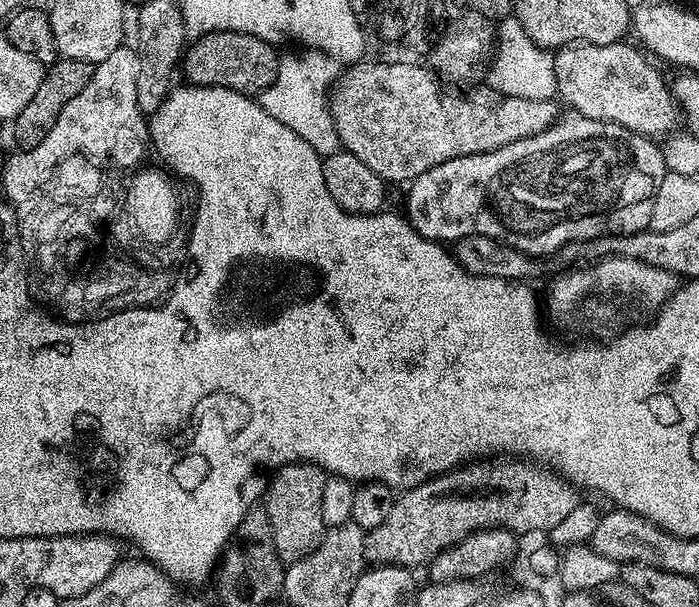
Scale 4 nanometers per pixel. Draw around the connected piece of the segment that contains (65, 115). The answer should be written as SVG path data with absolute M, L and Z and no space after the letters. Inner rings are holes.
M121 46L112 54L101 60L92 69L90 82L79 94L74 94L70 102L58 114L58 122L54 122L54 130L46 134L47 140L76 140L76 148L72 152L84 152L84 148L96 148L96 152L104 152L104 148L124 148L124 156L132 160L132 152L140 156L140 144L144 144L144 135L150 131L146 114L138 106L138 66L140 53L135 47Z

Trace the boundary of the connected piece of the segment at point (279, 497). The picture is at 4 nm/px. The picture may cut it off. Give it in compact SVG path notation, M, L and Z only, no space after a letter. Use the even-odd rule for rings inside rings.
M284 464L271 473L262 497L262 506L268 515L274 546L285 562L301 560L320 545L326 531L322 522L322 489L329 473L316 464Z

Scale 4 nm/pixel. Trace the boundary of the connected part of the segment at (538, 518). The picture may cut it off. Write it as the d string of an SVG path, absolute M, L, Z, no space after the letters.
M531 459L472 462L401 491L382 526L365 531L364 559L372 566L399 564L412 570L415 564L427 566L442 550L483 528L505 528L517 534L554 530L581 503L581 493L569 480Z

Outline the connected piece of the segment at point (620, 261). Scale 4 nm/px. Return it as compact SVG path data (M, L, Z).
M629 256L596 258L583 266L564 270L549 286L546 316L552 319L554 327L573 332L576 335L573 337L612 338L625 326L635 325L655 313L677 287L678 277L670 270L650 266Z

